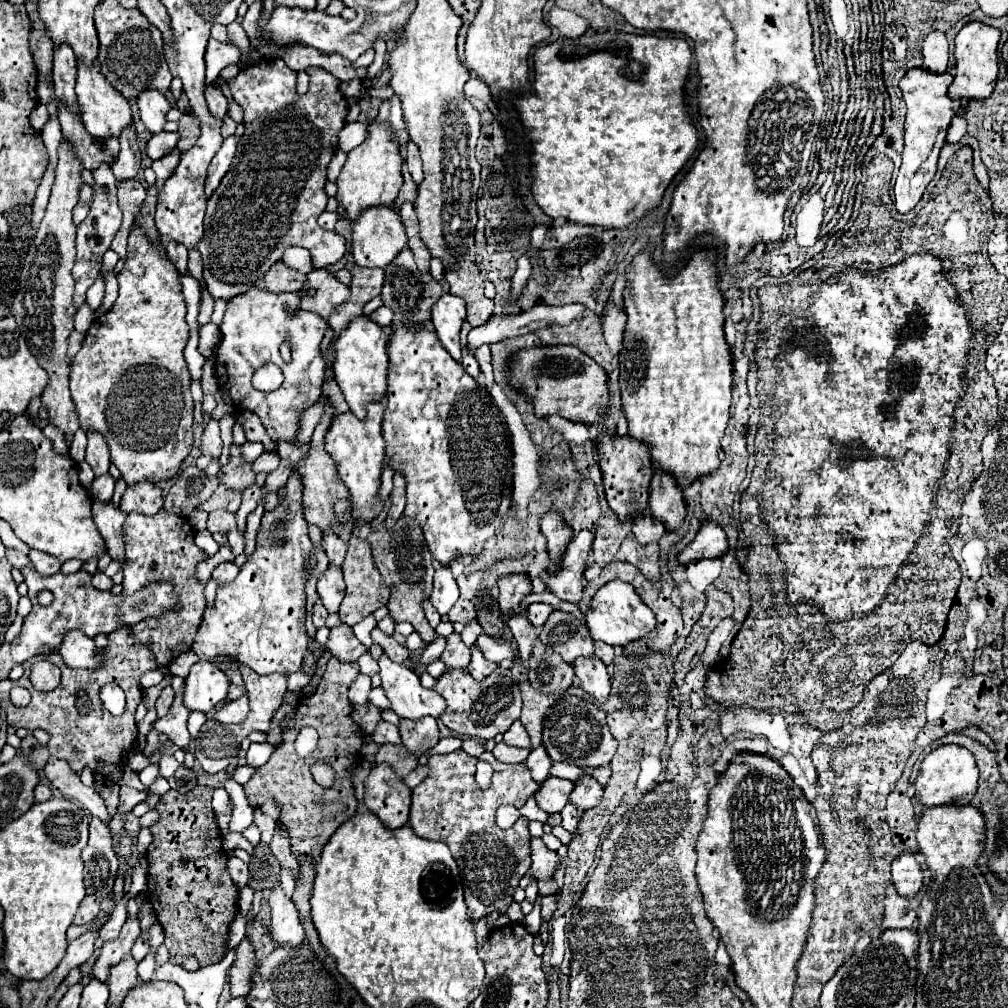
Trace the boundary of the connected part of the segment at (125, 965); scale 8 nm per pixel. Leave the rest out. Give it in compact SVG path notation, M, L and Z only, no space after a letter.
M131 954L123 956L123 960L111 968L111 976L107 980L109 986L109 1002L111 1006L121 1006L121 1002L125 1000L127 992L131 988L135 988L139 984L139 974L137 974L137 962L133 960Z

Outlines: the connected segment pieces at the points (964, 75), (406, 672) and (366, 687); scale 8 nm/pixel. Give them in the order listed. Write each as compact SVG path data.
M969 22L961 28L961 32L955 38L955 60L957 60L957 72L955 80L949 86L949 96L953 100L985 100L997 82L999 74L999 62L997 62L997 44L999 44L1001 32L993 26L981 24L981 22Z
M383 654L379 668L381 686L397 716L419 720L423 716L439 718L445 712L445 700L437 692L423 688L419 676L407 666L395 664Z
M359 674L355 682L351 682L349 688L349 700L353 704L367 704L369 702L369 692L371 692L371 678L365 674Z

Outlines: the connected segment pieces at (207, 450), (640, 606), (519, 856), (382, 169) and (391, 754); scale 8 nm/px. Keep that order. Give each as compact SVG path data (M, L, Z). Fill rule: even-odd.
M209 420L201 438L201 452L211 456L221 456L221 448L223 448L223 440L219 436L219 422Z
M611 580L595 592L585 614L585 622L593 640L601 640L611 646L625 646L631 640L639 640L647 636L657 624L653 612L643 604L633 586L623 580Z
M455 750L451 754L433 754L429 758L429 776L413 790L413 802L411 802L411 814L409 814L409 824L415 830L417 836L425 840L437 840L445 842L461 870L461 880L465 888L465 902L469 908L471 918L477 922L483 916L489 916L491 912L505 912L509 904L513 902L513 892L519 886L519 880L529 872L531 868L531 850L529 850L529 840L531 834L527 830L529 820L519 818L513 828L501 830L495 822L495 812L501 804L511 804L515 808L523 808L529 796L535 796L539 784L531 778L529 768L525 764L505 764L495 760L491 752L483 752L481 760L487 760L493 766L493 780L487 790L481 790L479 784L475 782L475 764L477 758L469 756L463 750Z
M371 120L367 132L369 134L365 142L347 154L347 162L337 182L339 188L337 198L345 206L351 220L355 220L363 208L391 206L403 184L403 176L401 176L403 158L399 154L399 142L395 140L395 130L383 122Z
M381 744L377 756L375 756L375 762L381 764L381 762L387 762L393 766L393 770L397 772L397 776L405 778L411 770L417 768L419 764L419 758L415 758L413 752L409 752L403 744Z

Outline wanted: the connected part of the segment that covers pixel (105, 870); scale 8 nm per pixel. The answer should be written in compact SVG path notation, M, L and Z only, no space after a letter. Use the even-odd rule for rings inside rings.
M91 818L89 842L83 848L87 894L77 910L75 924L89 924L99 914L99 902L109 894L115 882L117 858L111 844L113 836L109 828L99 818Z

